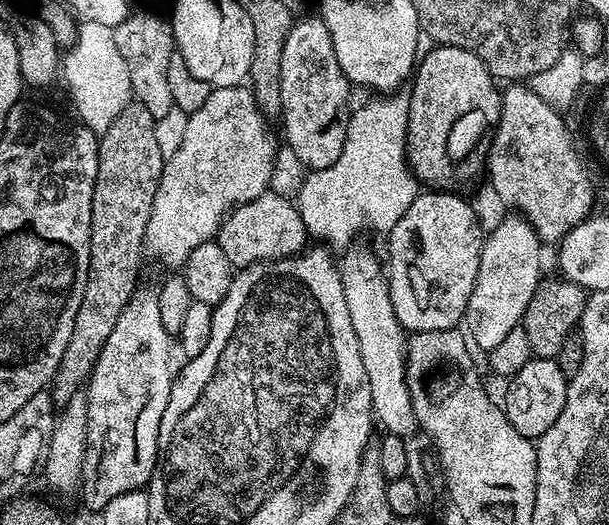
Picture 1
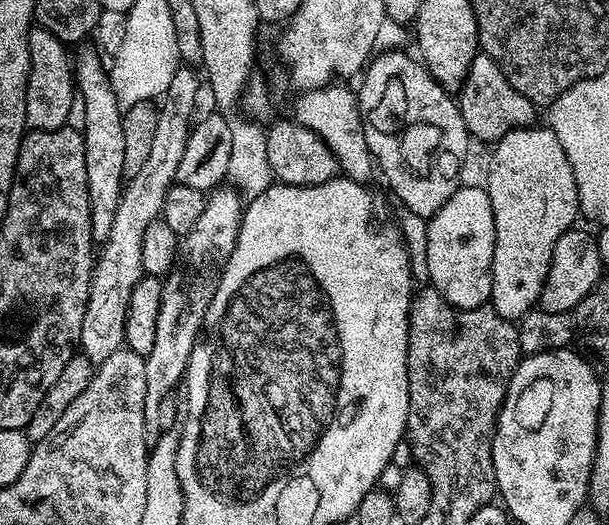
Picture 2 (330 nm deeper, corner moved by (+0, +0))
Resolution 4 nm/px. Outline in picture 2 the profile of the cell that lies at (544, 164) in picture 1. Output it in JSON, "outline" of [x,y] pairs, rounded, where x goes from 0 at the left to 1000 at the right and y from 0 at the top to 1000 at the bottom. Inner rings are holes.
{"outline":[[[783,103],[778,118],[772,118],[772,133],[765,141],[765,156],[752,177],[752,196],[755,202],[759,227],[765,248],[777,269],[803,267],[813,270],[852,244],[865,244],[878,238],[882,200],[870,194],[818,133],[818,126],[803,107]]]}

